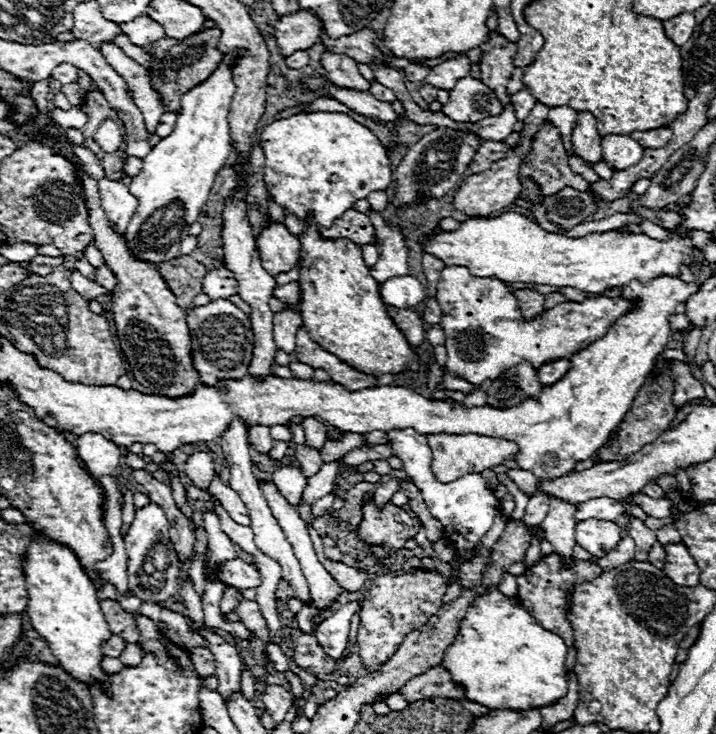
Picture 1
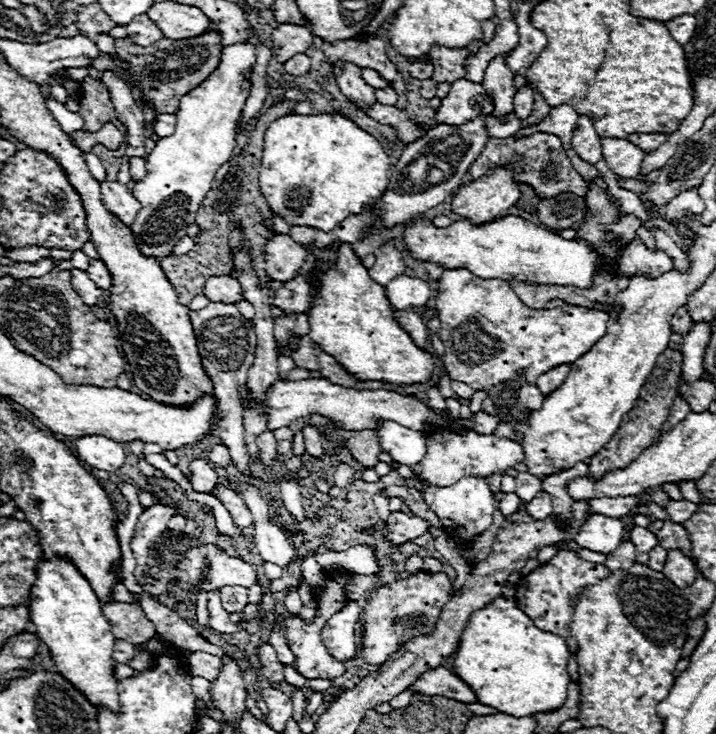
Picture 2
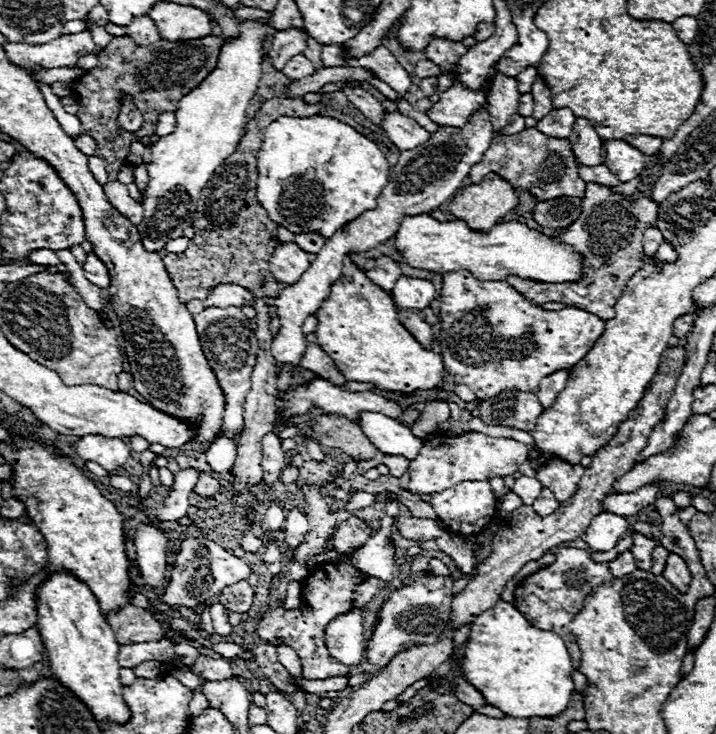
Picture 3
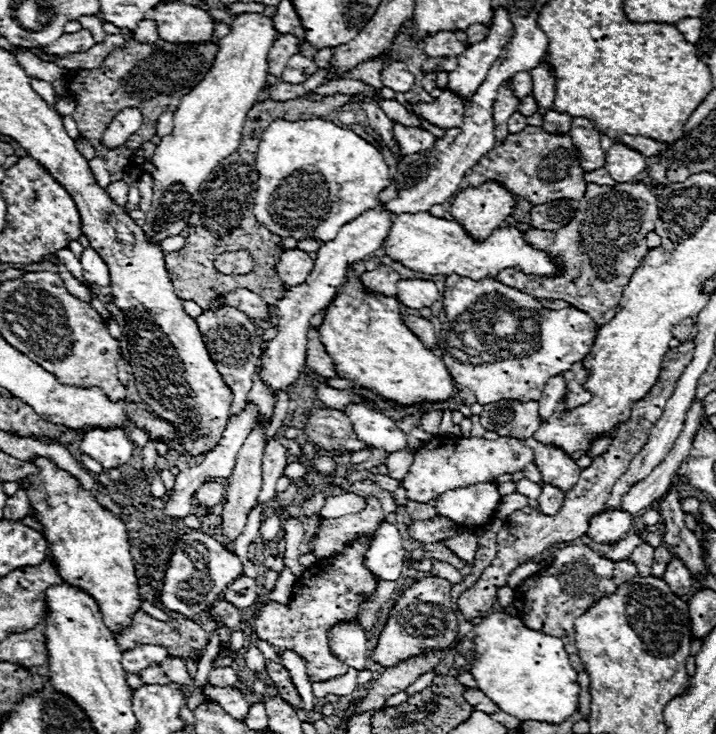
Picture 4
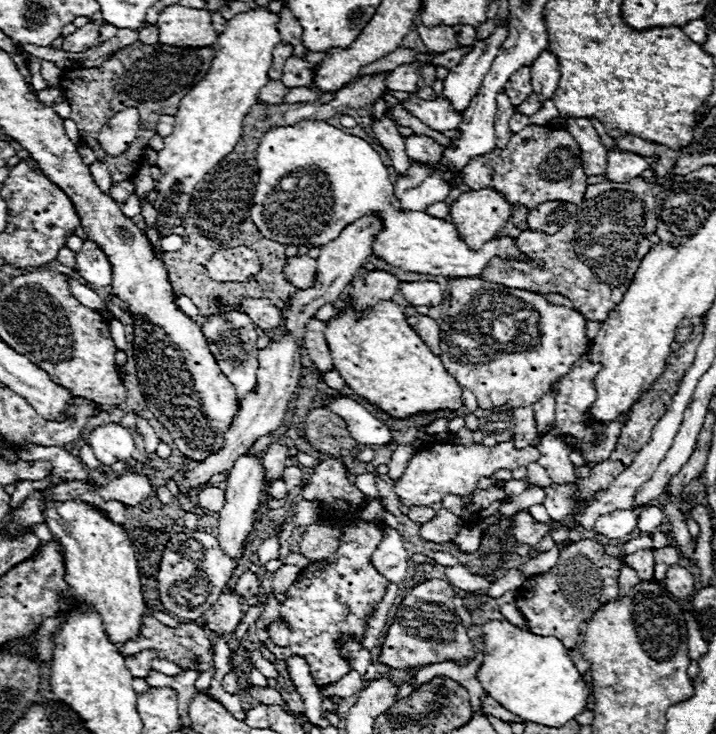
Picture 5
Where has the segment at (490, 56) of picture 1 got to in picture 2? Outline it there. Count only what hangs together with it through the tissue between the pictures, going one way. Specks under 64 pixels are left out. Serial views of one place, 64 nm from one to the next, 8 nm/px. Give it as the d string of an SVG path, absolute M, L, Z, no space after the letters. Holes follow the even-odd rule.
M506 52L506 54L498 54L496 58L492 58L490 62L488 62L488 66L486 66L486 76L484 76L484 80L482 80L482 86L486 88L486 92L492 96L492 100L494 100L494 116L504 116L504 114L508 114L508 112L514 112L514 94L516 94L516 88L512 88L512 80L514 80L514 74L512 74L512 70L506 66L506 56L508 56L510 52Z

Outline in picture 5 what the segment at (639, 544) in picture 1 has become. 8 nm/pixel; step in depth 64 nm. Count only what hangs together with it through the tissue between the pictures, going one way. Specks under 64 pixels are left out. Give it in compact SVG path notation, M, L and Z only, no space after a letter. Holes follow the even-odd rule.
M638 550L634 554L628 554L624 562L636 570L640 580L652 580L654 578L654 556L652 550Z

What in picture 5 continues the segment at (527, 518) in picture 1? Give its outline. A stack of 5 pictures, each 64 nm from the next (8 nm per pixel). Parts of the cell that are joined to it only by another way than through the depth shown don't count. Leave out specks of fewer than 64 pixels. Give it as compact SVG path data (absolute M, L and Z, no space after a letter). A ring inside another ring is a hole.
M552 484L548 488L544 488L546 498L542 502L542 506L546 508L548 516L552 520L564 520L570 514L572 508L572 492L574 492L574 484Z

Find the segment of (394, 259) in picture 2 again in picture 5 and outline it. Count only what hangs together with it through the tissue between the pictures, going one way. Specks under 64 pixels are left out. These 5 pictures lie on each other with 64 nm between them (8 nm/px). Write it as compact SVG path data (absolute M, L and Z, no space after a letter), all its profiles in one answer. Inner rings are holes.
M372 270L354 278L352 302L356 308L370 308L380 300L392 300L398 290L398 278L384 270Z

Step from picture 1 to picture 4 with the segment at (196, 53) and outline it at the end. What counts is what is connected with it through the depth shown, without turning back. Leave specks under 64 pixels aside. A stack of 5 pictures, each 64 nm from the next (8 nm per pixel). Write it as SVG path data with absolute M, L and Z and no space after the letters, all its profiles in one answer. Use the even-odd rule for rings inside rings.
M126 40L124 46L114 48L102 62L100 68L94 70L78 70L68 78L68 90L76 100L76 112L72 118L78 124L78 130L84 138L88 138L96 150L96 156L106 162L106 170L110 180L122 180L124 170L132 164L134 150L142 146L148 138L156 134L156 120L162 112L176 112L184 94L188 94L212 68L214 58L218 52L216 42L196 42L196 44L170 44L158 40L156 44L140 44L136 40ZM136 106L142 116L144 124L140 126L138 134L132 134L124 146L120 148L106 148L102 144L102 134L112 122L112 118L128 108Z

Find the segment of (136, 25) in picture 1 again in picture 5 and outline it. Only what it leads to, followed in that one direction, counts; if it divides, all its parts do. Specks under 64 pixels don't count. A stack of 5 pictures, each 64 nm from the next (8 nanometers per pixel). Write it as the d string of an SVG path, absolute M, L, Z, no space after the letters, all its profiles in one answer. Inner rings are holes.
M146 24L140 28L140 42L144 44L158 44L158 28L152 24Z

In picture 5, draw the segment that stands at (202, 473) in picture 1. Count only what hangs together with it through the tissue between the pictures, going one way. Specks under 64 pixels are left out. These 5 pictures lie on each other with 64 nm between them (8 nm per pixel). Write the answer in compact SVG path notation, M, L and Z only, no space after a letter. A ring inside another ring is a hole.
M204 486L198 492L198 506L212 510L212 512L220 512L226 504L226 496L224 490L218 486Z

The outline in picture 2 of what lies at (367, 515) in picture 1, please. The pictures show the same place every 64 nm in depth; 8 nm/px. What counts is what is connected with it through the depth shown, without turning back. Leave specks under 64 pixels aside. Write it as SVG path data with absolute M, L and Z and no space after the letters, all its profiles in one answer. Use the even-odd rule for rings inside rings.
M392 512L388 516L388 520L384 522L384 526L386 526L384 538L396 546L428 532L428 522L424 522L422 518L416 518L416 516L408 516L404 512Z

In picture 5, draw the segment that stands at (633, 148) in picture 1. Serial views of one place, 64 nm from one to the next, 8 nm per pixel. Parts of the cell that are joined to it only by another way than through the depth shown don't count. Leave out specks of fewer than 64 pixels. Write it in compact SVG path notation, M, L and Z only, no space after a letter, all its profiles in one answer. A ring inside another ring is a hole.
M610 150L608 164L606 164L606 176L612 182L628 182L640 176L644 170L650 170L648 158L642 158L640 154L622 152L622 150Z

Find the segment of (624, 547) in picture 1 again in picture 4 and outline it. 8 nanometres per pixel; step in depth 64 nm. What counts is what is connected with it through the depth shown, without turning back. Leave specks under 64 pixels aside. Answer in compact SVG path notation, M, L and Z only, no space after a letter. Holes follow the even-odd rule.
M624 558L624 560L618 560L614 562L614 578L616 578L616 584L622 584L630 578L634 578L638 572L636 572L636 566L630 562L630 558Z

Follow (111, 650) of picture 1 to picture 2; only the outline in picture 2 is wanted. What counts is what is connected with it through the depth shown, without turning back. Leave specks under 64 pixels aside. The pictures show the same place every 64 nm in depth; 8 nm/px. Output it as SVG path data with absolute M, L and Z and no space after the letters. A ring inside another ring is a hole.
M116 638L116 640L114 640L114 660L116 660L116 662L126 662L126 660L132 658L132 656L134 656L134 646L128 644L126 640Z

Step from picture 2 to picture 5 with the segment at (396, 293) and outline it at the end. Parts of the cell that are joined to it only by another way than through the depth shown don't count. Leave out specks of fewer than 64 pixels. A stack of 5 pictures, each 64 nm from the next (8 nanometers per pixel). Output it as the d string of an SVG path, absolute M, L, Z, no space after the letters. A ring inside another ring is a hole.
M402 282L400 292L412 306L436 306L444 298L436 282Z

